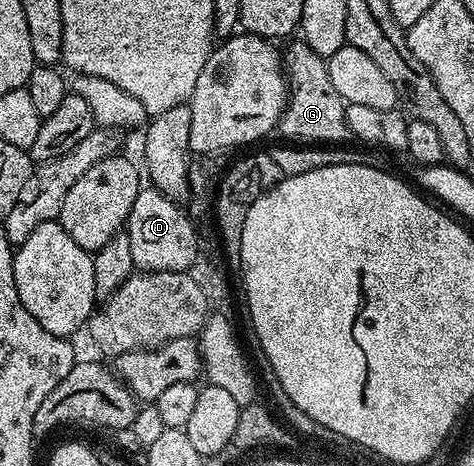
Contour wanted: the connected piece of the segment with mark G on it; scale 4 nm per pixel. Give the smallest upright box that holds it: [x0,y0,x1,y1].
[277,39,351,143]

